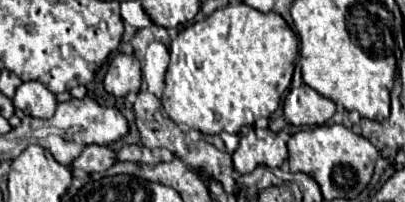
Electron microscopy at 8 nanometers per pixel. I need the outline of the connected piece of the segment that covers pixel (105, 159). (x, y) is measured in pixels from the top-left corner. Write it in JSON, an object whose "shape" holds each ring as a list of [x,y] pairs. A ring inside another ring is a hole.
{"shape":[[[87,145],[83,153],[73,161],[73,167],[79,167],[87,173],[107,171],[111,165],[117,163],[117,153],[105,145]]]}

